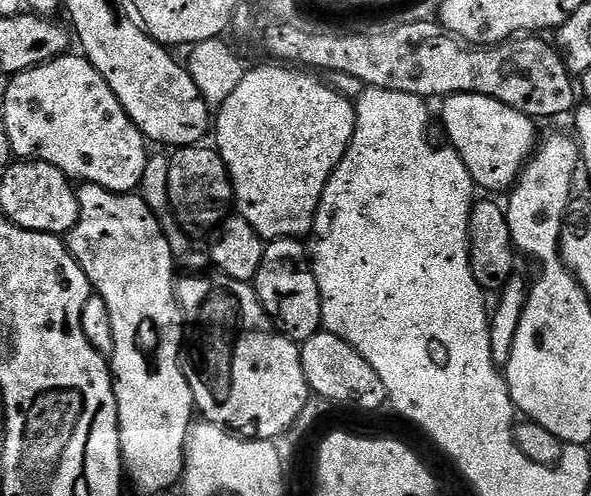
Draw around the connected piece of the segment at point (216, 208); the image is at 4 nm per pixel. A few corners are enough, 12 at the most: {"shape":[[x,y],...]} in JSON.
{"shape":[[214,146],[169,159],[171,210],[184,228],[214,229],[233,207]]}

